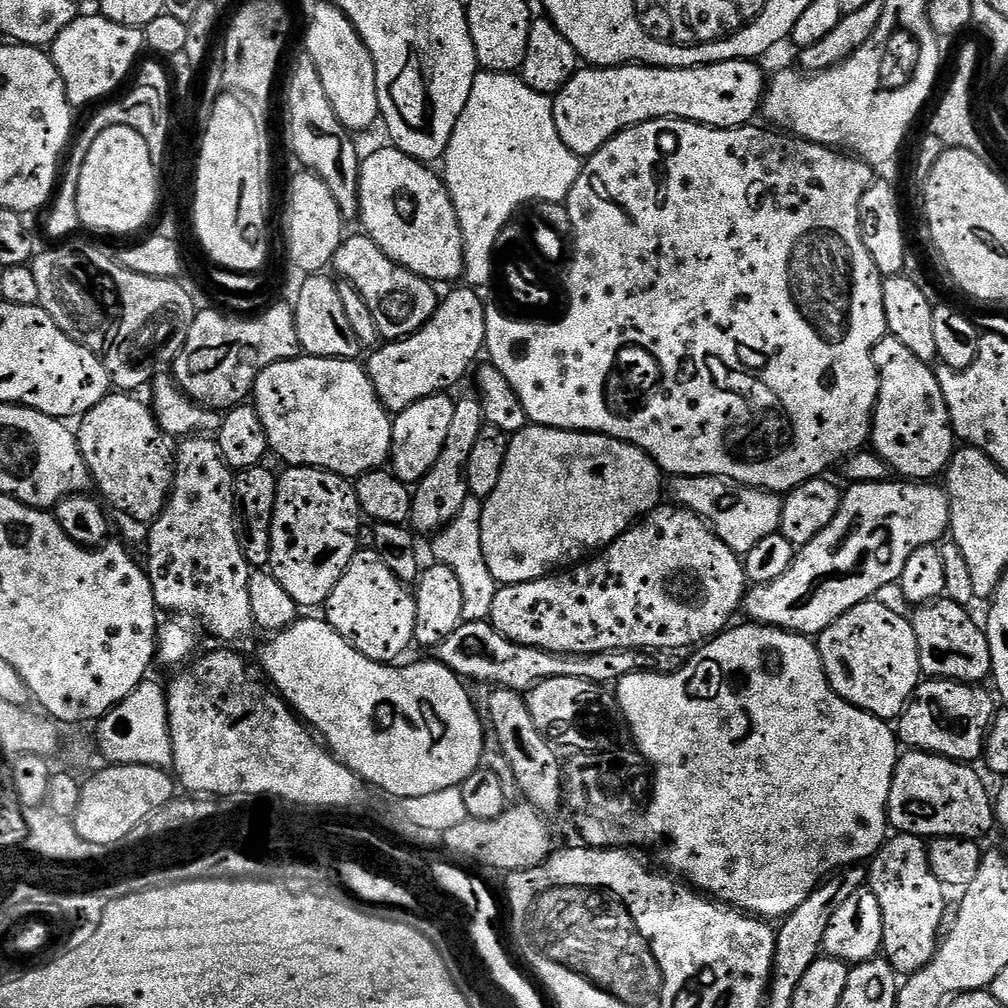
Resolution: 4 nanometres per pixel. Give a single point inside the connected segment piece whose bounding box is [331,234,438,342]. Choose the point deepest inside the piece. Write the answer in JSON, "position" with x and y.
{"position":[401,301]}

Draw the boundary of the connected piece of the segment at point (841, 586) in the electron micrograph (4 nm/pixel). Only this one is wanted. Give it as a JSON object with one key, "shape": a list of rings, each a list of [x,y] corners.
{"shape":[[[892,483],[851,485],[843,493],[834,522],[797,551],[790,570],[772,584],[749,587],[743,615],[769,628],[785,628],[816,638],[842,614],[876,597],[881,586],[897,583],[914,550],[939,545],[945,539],[950,506],[948,494],[939,483]]]}

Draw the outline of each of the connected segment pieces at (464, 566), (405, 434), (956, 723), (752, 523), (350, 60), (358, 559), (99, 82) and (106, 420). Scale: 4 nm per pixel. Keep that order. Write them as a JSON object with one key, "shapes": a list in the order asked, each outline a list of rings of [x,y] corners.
{"shapes":[[[[470,494],[455,519],[441,529],[431,541],[437,563],[450,566],[457,575],[458,582],[461,583],[464,614],[473,616],[475,619],[487,619],[498,587],[489,566],[486,565],[485,554],[482,552],[482,508],[483,501]]],[[[437,394],[430,398],[422,398],[414,402],[414,406],[406,406],[406,410],[395,413],[392,421],[392,455],[390,470],[404,484],[415,486],[420,483],[430,466],[438,462],[438,454],[442,454],[442,446],[446,442],[446,433],[450,430],[450,422],[454,419],[456,400],[448,394]]],[[[925,679],[908,700],[904,711],[898,717],[898,740],[905,749],[917,752],[933,752],[936,756],[945,756],[961,762],[976,762],[983,757],[984,740],[998,711],[993,693],[987,692],[984,686],[963,684],[957,680]]],[[[673,476],[671,499],[681,508],[689,508],[697,516],[701,516],[705,524],[709,525],[717,536],[730,546],[737,554],[746,554],[762,542],[762,538],[775,536],[780,531],[780,519],[782,518],[782,500],[775,492],[765,492],[763,488],[748,488],[744,484],[733,484],[730,480],[724,480],[720,476]]],[[[320,2],[307,23],[306,54],[314,62],[314,66],[318,66],[322,87],[326,90],[326,98],[330,98],[330,106],[334,106],[334,114],[338,114],[345,128],[353,133],[377,123],[380,120],[380,107],[374,58],[356,33],[354,25],[348,21],[343,10],[336,8],[331,2]]],[[[375,550],[357,551],[350,566],[346,566],[342,578],[338,578],[338,586],[334,586],[327,604],[323,605],[322,612],[328,625],[338,634],[342,634],[342,638],[346,638],[346,642],[350,642],[354,650],[366,654],[366,658],[377,660],[379,664],[399,661],[396,659],[408,647],[413,647],[416,639],[416,598],[413,589],[401,583],[394,574],[390,574],[386,562],[382,562],[382,558]]],[[[80,14],[74,22],[70,22],[70,26],[66,26],[66,30],[62,30],[62,34],[58,34],[58,38],[50,45],[50,55],[66,86],[66,98],[69,104],[73,109],[80,110],[87,104],[94,103],[95,100],[103,101],[111,97],[113,95],[111,92],[131,74],[132,67],[135,66],[136,59],[140,56],[140,51],[143,53],[145,48],[143,28],[122,26],[118,22],[110,22],[99,14],[93,14],[93,16]]],[[[110,394],[98,402],[98,406],[79,417],[80,428],[76,432],[76,440],[80,443],[80,453],[88,467],[91,483],[97,488],[95,491],[109,505],[112,503],[122,515],[148,526],[158,518],[158,514],[162,514],[168,495],[172,492],[172,483],[176,477],[176,454],[173,441],[160,428],[153,409],[136,398],[132,394]]]]}

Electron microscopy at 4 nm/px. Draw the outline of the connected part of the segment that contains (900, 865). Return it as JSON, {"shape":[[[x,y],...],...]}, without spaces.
{"shape":[[[908,832],[889,835],[884,845],[872,857],[867,869],[867,887],[872,889],[874,898],[878,898],[878,906],[882,906],[883,959],[888,961],[893,972],[907,978],[925,968],[936,957],[938,941],[941,939],[942,929],[946,924],[946,916],[944,920],[946,889],[938,882],[938,878],[934,878],[934,870],[930,870],[928,844],[921,837],[911,836]]]}

